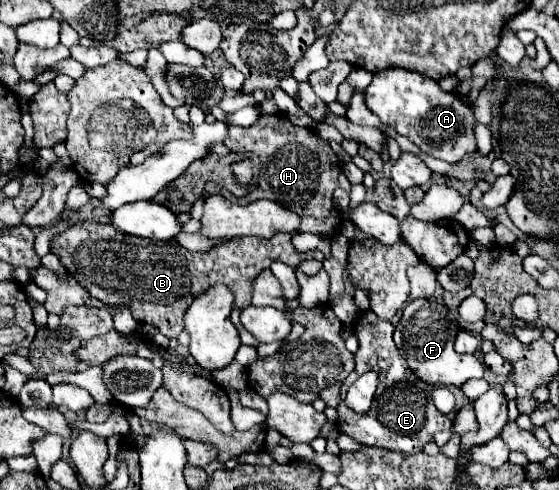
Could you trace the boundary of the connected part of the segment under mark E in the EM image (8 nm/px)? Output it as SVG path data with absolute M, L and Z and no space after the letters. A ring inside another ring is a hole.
M364 311L358 315L358 321L354 325L354 335L360 341L360 347L354 357L356 357L356 363L368 363L370 369L378 371L380 383L378 383L378 391L372 401L372 407L362 415L354 413L350 407L344 405L346 395L342 391L342 395L340 395L342 405L336 407L338 431L364 445L380 445L380 447L386 447L392 451L402 451L402 453L410 455L410 453L424 451L424 445L432 441L436 431L448 429L454 421L454 413L452 415L436 415L436 413L428 415L428 409L432 407L434 387L420 381L410 371L410 367L404 363L399 349L392 341L394 327L396 327L396 321L392 321L392 319L384 321L384 319L376 317L372 311ZM364 331L366 331L366 335L364 335Z

